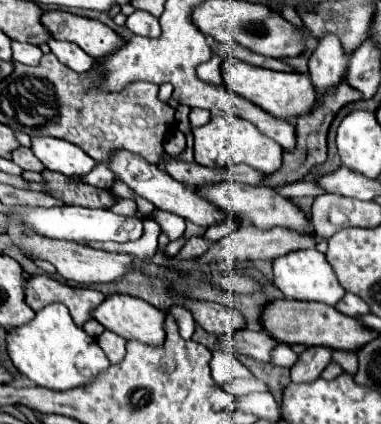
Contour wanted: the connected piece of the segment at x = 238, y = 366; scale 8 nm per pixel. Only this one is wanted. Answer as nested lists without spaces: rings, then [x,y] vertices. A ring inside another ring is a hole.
[[[211,350],[209,364],[213,370],[213,380],[219,386],[231,378],[251,378],[253,376],[229,350]]]

